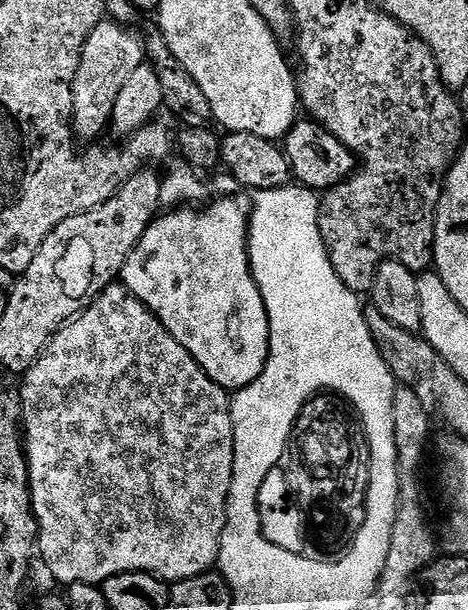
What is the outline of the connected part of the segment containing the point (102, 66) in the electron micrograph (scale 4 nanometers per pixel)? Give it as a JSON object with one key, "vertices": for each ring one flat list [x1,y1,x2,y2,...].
{"vertices":[[102,21,91,29,91,37,87,37,87,45,83,45,79,69,73,82,73,133,78,140,100,140,97,138,110,126,112,110,123,85,131,73,146,62,142,36,132,35,131,31,128,26]]}

